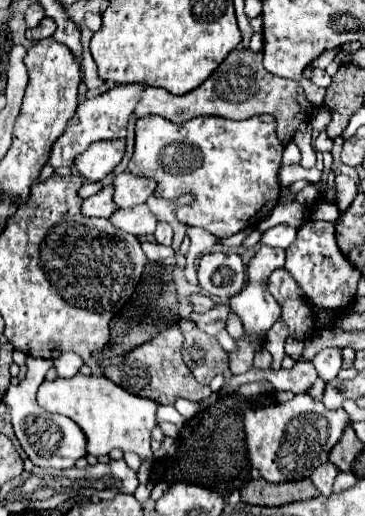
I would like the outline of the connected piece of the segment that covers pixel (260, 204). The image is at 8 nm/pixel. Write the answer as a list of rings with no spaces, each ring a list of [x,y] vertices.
[[[256,115],[246,121],[228,121],[224,117],[196,117],[184,125],[170,123],[162,117],[140,117],[136,121],[136,145],[128,163],[128,171],[136,177],[154,179],[158,183],[154,195],[178,199],[184,193],[194,195],[194,203],[176,209],[176,219],[184,225],[202,227],[208,233],[224,239],[232,237],[266,219],[280,199],[278,169],[284,145],[276,137],[276,119],[272,115]]]

